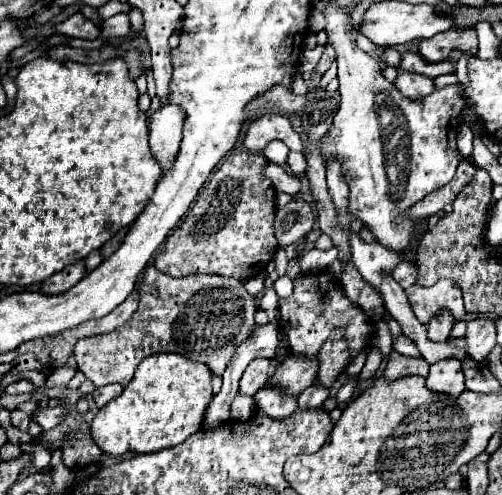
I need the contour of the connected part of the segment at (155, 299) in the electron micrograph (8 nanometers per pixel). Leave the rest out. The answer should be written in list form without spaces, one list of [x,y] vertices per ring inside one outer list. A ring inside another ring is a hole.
[[[149,265],[143,271],[143,277],[139,281],[139,307],[133,313],[133,317],[121,325],[117,331],[105,333],[105,335],[91,335],[85,339],[79,339],[75,345],[75,361],[79,363],[79,371],[93,381],[95,387],[103,387],[107,383],[119,383],[127,385],[133,379],[133,373],[137,365],[153,353],[177,353],[191,361],[205,363],[213,375],[223,375],[229,359],[233,357],[233,351],[237,349],[237,343],[243,343],[249,337],[249,331],[255,327],[255,311],[259,309],[253,295],[249,295],[243,287],[243,281],[221,277],[221,275],[185,275],[185,277],[169,277],[161,271],[157,271],[153,265]]]

